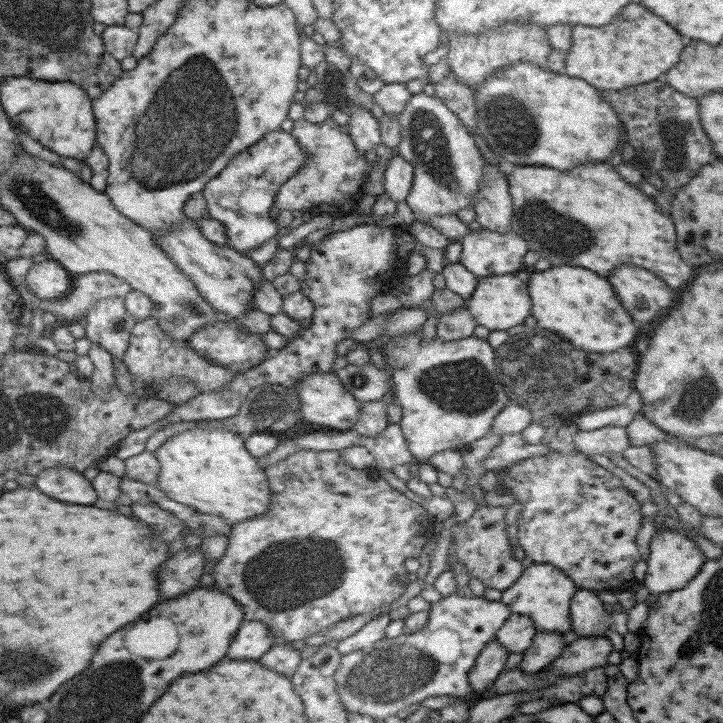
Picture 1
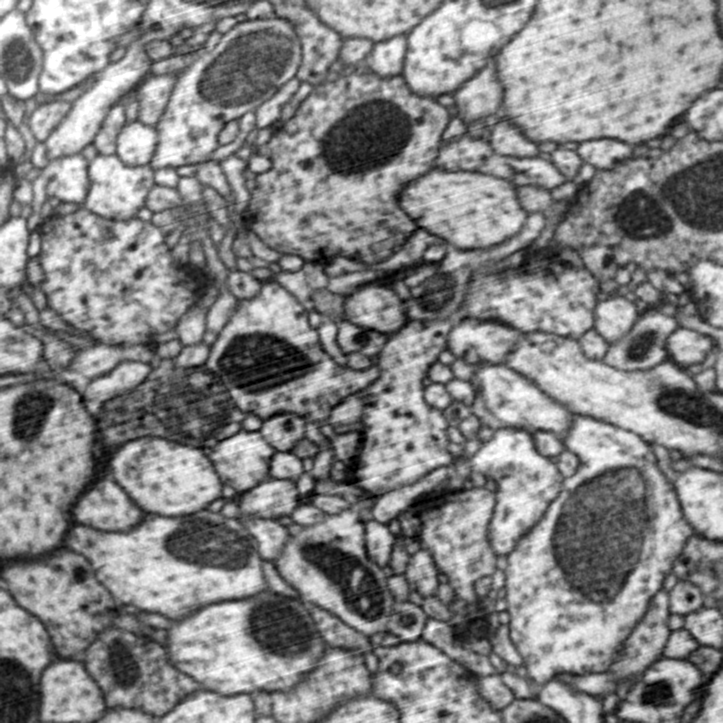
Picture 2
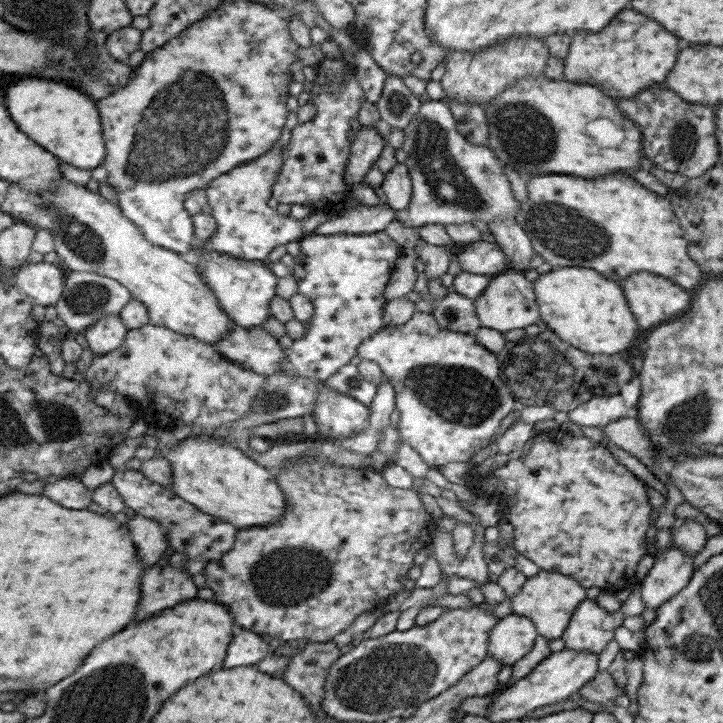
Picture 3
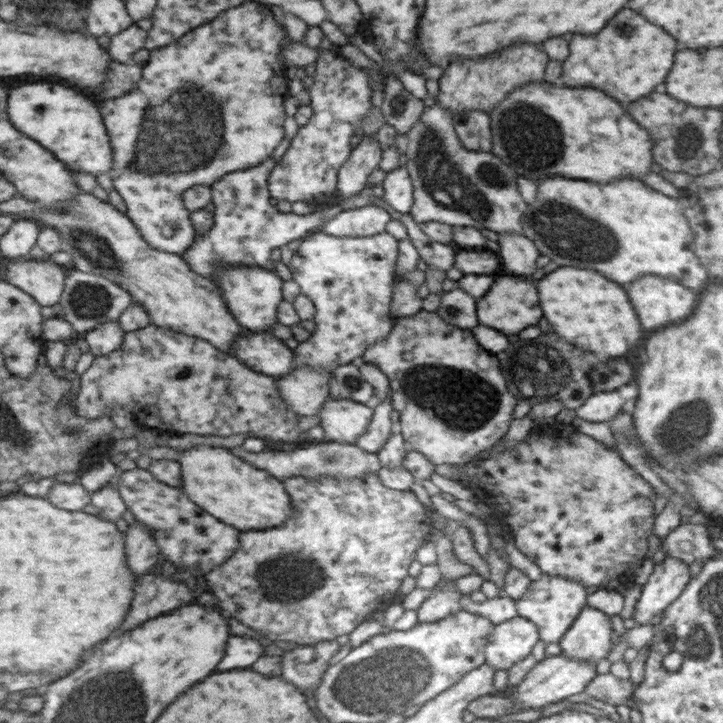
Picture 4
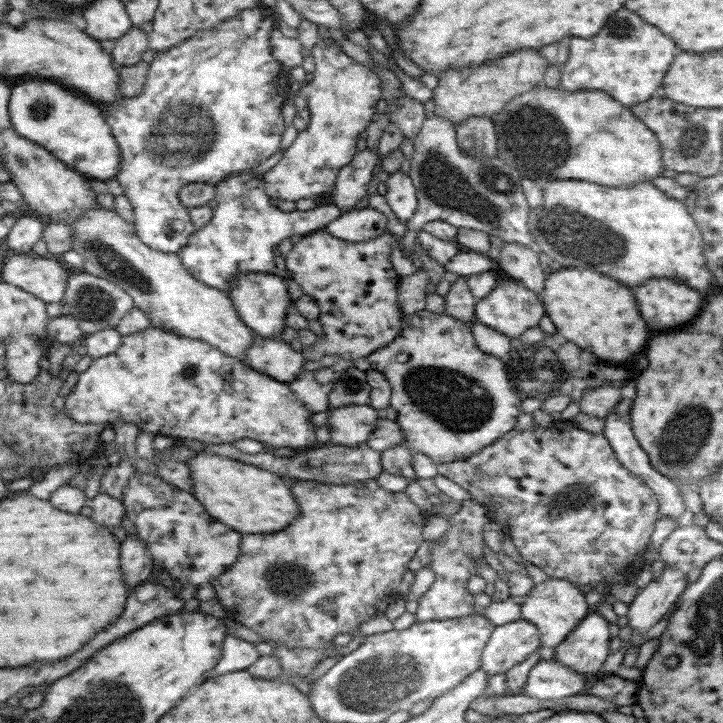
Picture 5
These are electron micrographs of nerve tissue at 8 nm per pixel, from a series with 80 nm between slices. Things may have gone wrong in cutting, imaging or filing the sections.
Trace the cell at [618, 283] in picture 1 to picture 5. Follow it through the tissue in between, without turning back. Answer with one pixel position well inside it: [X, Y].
[668, 305]

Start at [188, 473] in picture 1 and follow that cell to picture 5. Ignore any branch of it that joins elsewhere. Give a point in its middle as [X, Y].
[254, 502]

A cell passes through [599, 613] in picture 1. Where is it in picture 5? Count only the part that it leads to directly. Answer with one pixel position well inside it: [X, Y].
[583, 651]

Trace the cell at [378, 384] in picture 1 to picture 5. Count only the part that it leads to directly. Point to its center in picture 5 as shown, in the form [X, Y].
[354, 388]

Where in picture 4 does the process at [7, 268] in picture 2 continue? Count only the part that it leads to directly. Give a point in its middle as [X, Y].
[668, 579]

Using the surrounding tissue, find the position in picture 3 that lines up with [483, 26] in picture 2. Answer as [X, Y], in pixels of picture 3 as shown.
[148, 647]

